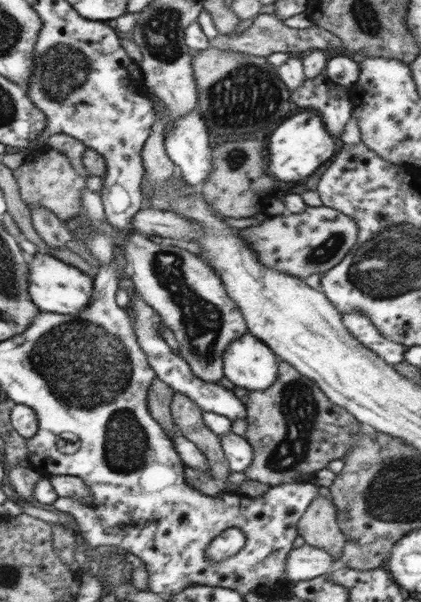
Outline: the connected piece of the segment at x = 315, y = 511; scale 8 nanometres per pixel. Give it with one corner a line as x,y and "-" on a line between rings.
322,495
315,497
305,514
299,519
296,527
298,535
305,539
307,545
325,549
337,562
343,558
344,545
346,544
345,534
340,531
336,521
336,505
331,498

